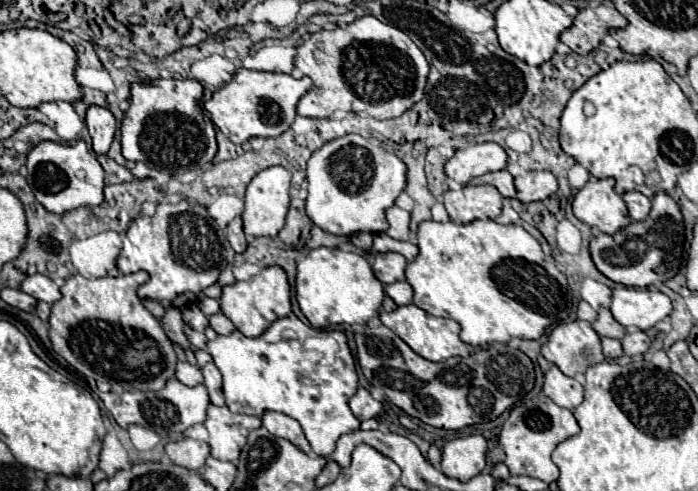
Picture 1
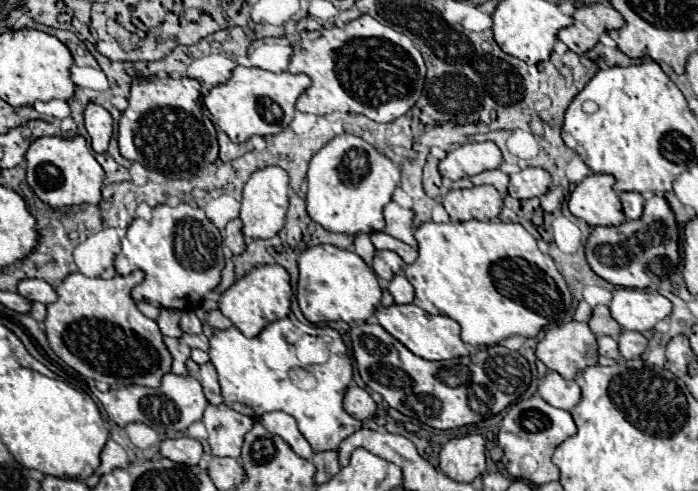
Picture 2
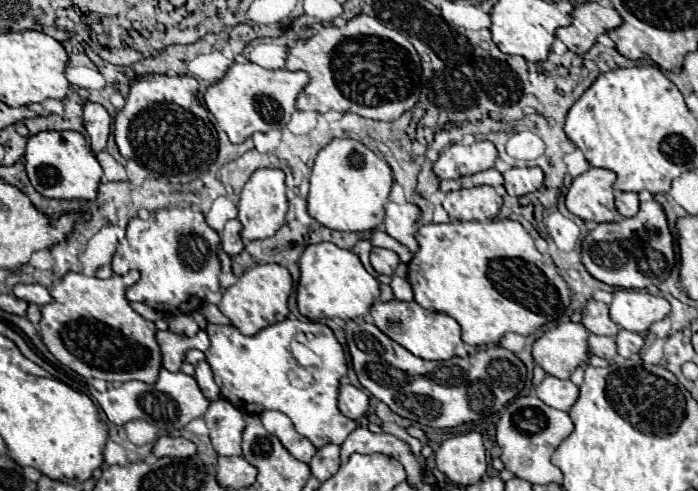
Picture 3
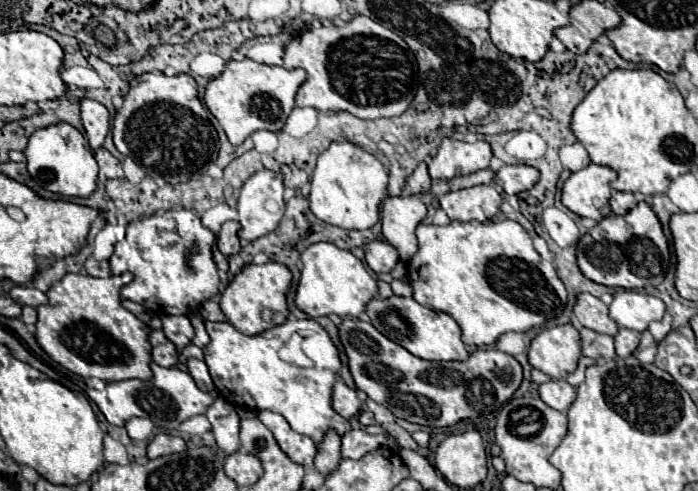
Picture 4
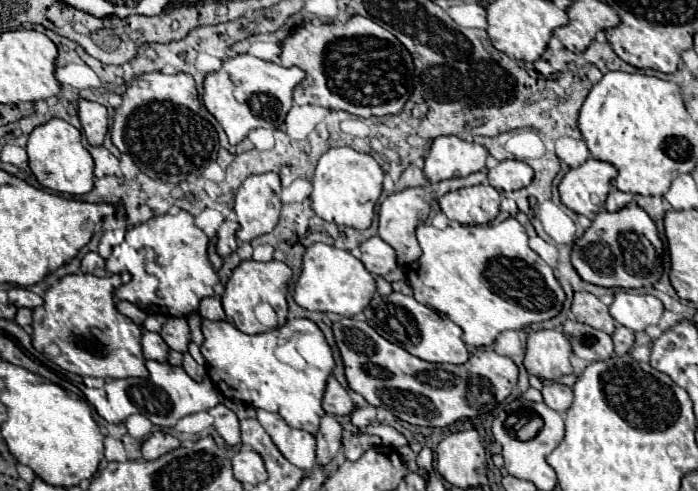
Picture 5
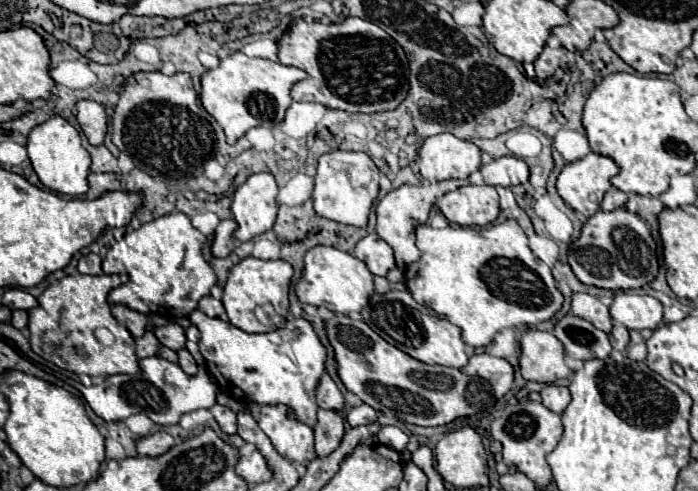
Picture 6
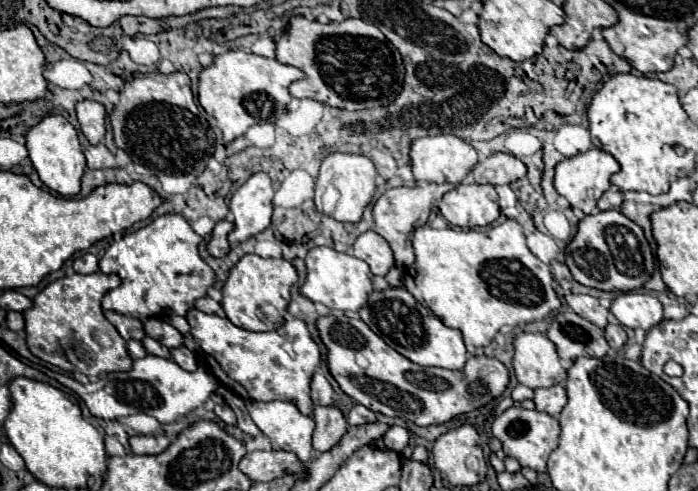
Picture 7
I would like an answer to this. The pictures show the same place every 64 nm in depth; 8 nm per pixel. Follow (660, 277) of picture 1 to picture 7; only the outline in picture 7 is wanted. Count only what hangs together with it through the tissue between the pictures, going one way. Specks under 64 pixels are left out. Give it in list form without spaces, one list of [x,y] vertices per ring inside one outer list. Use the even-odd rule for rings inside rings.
[[[620,210],[584,216],[584,220],[580,220],[578,234],[566,246],[566,264],[576,282],[608,292],[630,292],[642,288],[656,268],[652,248],[642,228]]]

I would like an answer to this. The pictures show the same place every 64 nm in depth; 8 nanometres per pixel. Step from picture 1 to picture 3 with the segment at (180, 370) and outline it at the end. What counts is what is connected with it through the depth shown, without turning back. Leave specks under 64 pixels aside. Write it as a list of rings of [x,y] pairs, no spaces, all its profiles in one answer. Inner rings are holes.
[[[158,332],[156,338],[158,338],[158,344],[164,354],[164,368],[170,372],[180,372],[176,368],[182,366],[186,352],[190,350],[186,336],[178,336],[172,332]]]

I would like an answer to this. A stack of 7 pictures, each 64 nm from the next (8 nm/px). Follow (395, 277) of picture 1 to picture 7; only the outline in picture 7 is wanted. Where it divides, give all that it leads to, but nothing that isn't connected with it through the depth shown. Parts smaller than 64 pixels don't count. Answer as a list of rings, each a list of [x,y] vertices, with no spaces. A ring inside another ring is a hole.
[[[364,232],[352,246],[352,254],[360,260],[364,260],[370,266],[372,274],[378,276],[386,276],[388,270],[394,266],[394,256],[392,256],[392,248],[388,246],[388,242],[378,236],[376,232]]]

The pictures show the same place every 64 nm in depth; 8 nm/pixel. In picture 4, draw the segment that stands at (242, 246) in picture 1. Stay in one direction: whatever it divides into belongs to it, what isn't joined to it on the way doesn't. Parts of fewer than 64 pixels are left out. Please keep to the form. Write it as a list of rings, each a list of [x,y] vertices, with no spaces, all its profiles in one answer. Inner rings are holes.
[[[226,222],[218,234],[218,248],[224,256],[232,256],[240,252],[240,242],[238,242],[238,230],[240,222]]]

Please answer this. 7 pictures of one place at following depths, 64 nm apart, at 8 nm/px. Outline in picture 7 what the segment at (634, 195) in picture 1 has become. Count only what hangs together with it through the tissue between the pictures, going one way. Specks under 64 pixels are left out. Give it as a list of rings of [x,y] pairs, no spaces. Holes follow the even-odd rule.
[[[608,190],[602,194],[602,198],[598,200],[598,210],[618,210],[624,202],[624,194],[620,190]]]

